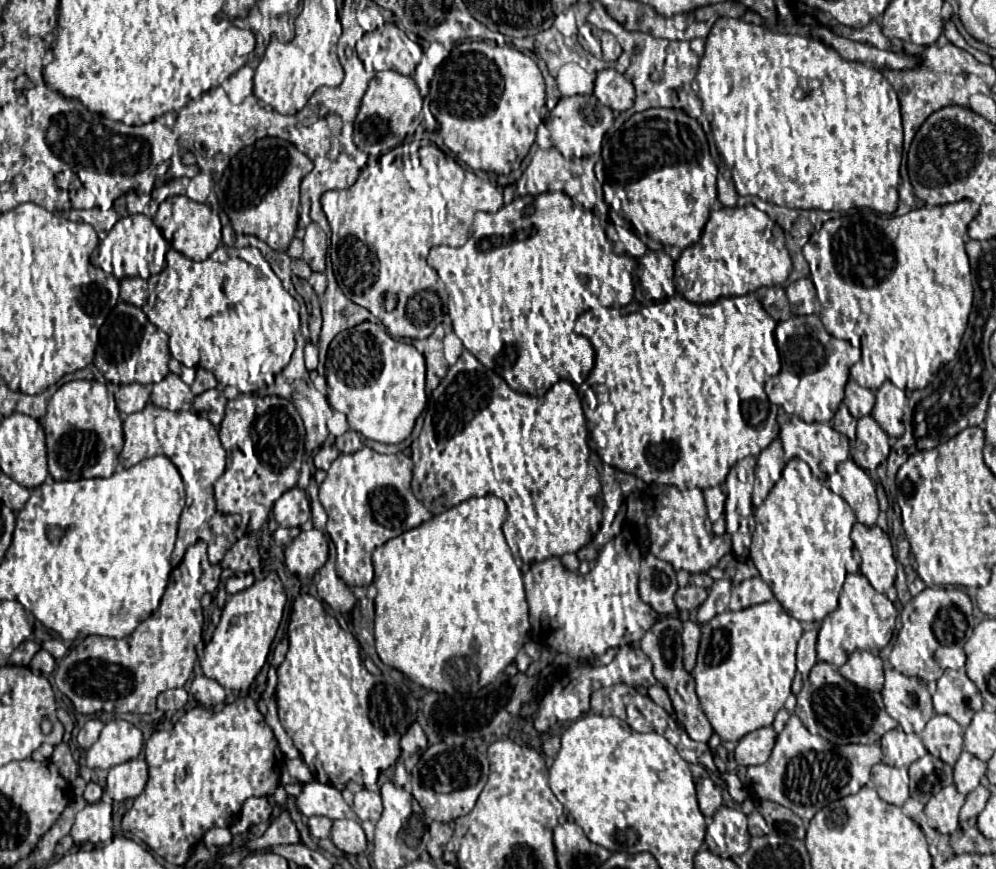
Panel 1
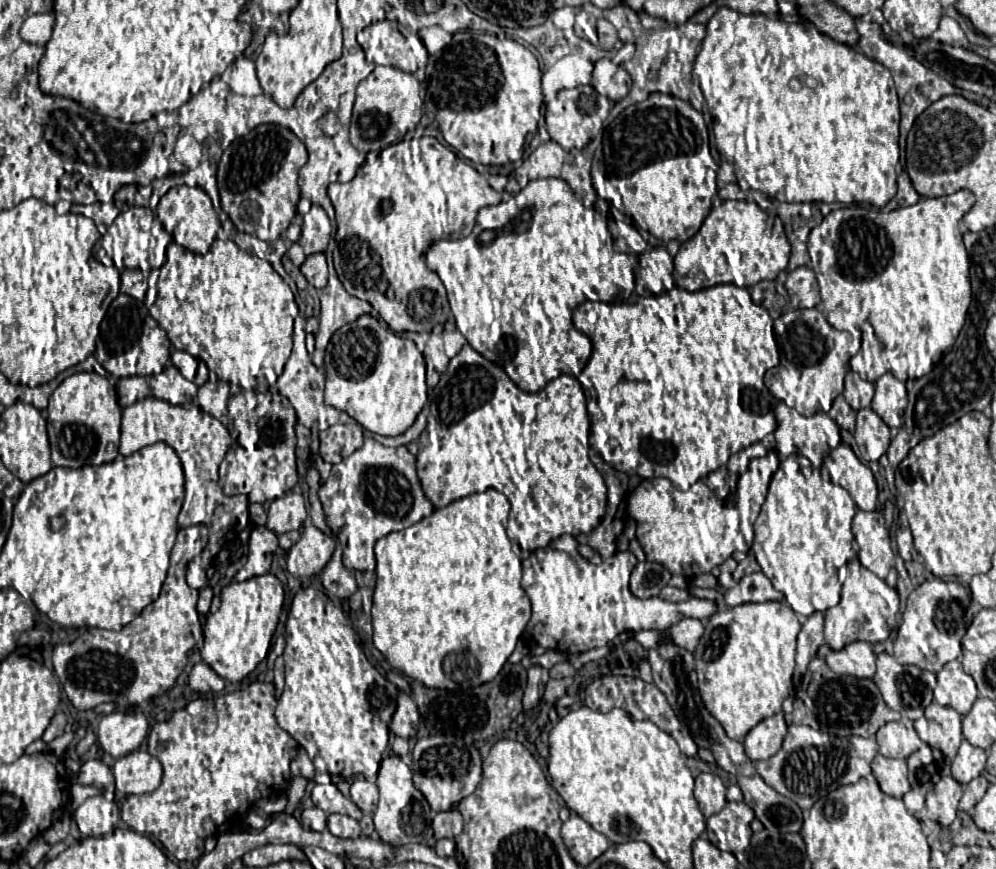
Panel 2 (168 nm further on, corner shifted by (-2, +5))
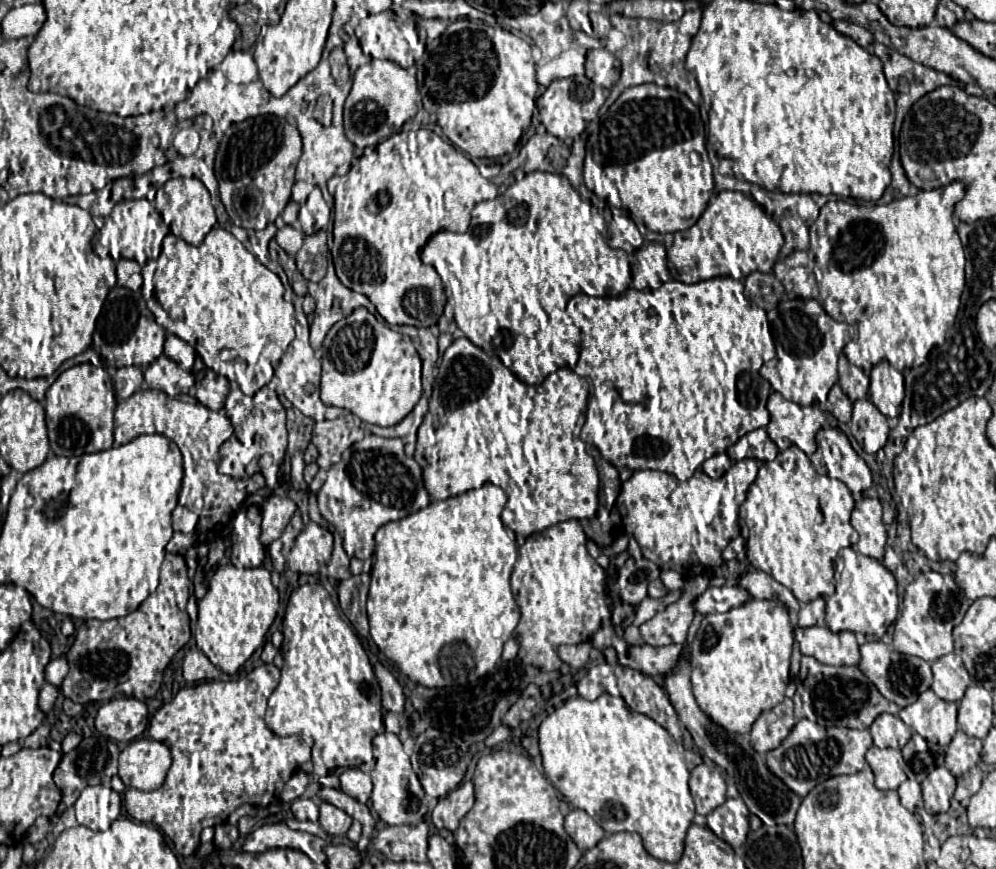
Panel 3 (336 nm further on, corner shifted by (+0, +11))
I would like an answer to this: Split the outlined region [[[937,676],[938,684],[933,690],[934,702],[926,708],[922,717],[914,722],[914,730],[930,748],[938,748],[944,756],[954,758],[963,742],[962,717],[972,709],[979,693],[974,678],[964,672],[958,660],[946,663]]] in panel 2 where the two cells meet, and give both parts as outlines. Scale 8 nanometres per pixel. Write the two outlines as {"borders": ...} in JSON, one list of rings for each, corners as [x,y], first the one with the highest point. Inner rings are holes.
{"borders":[[[[958,660],[946,663],[937,676],[938,684],[933,690],[934,701],[941,706],[954,708],[964,717],[978,699],[974,678],[964,672]]],[[[936,701],[914,722],[914,730],[923,743],[938,748],[948,758],[956,756],[963,742],[961,715],[954,708],[941,706]]]]}

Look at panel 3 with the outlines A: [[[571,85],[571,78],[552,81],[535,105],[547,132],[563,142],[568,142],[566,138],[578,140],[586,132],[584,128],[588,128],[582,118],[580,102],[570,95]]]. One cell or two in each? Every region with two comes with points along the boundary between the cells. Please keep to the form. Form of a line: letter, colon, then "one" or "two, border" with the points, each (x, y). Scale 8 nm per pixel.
A: one

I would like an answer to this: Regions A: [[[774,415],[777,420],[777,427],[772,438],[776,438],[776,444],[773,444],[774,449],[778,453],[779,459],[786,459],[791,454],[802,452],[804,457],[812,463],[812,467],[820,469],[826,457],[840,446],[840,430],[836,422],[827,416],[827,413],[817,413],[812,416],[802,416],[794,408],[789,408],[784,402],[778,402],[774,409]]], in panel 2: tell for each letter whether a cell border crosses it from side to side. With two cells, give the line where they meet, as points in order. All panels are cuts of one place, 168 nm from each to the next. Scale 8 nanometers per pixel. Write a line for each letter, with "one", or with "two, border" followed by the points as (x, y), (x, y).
A: one

